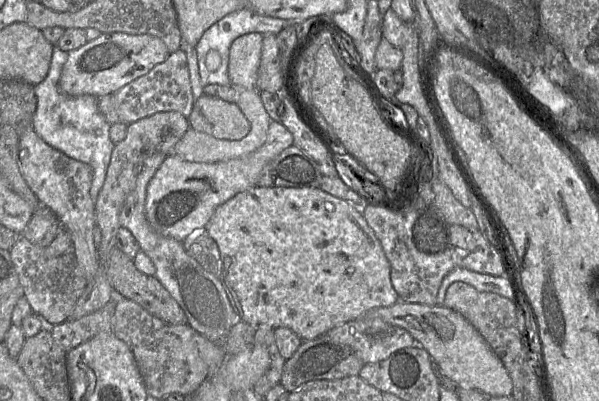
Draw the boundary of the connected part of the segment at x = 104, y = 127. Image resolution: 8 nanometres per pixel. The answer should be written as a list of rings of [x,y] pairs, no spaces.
[[[54,46],[50,68],[46,78],[34,86],[37,108],[33,115],[33,128],[49,146],[63,152],[70,158],[89,164],[93,169],[90,196],[96,201],[106,178],[115,144],[110,138],[111,124],[97,106],[97,97],[92,95],[69,96],[59,88],[62,68],[68,53]]]

